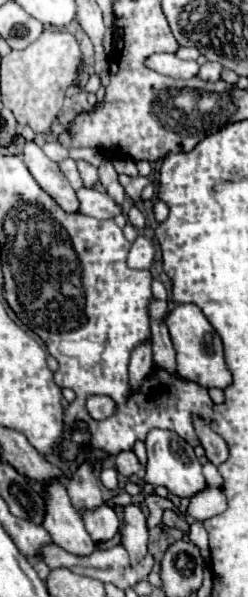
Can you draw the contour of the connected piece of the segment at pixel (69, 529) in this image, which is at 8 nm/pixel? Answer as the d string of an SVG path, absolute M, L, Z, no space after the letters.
M52 482L46 486L50 498L46 502L46 522L44 530L52 536L52 542L62 546L74 556L90 556L96 550L94 540L84 528L82 516L72 508L62 482Z

